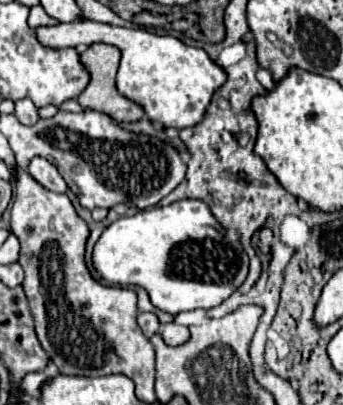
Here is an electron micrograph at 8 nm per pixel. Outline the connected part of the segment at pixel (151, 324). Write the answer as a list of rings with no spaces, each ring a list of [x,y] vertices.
[[[138,314],[138,326],[142,328],[144,336],[150,338],[150,336],[154,336],[158,332],[160,322],[158,322],[156,314]]]

